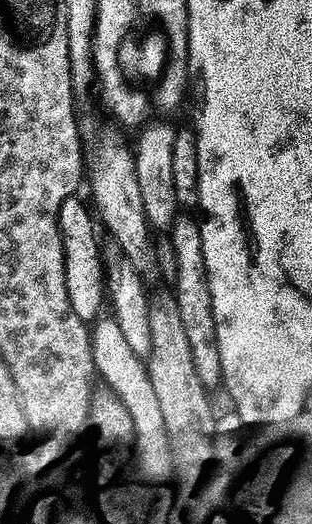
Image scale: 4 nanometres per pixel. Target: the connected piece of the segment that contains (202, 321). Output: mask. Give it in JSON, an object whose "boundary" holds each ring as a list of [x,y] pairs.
{"boundary":[[[189,213],[177,215],[168,229],[170,246],[174,249],[174,299],[180,312],[180,324],[184,326],[184,336],[188,336],[190,351],[194,356],[194,368],[203,383],[218,382],[222,365],[218,363],[218,341],[216,340],[216,320],[212,312],[212,296],[206,283],[204,252],[202,251],[202,228],[199,219],[189,218]]]}

